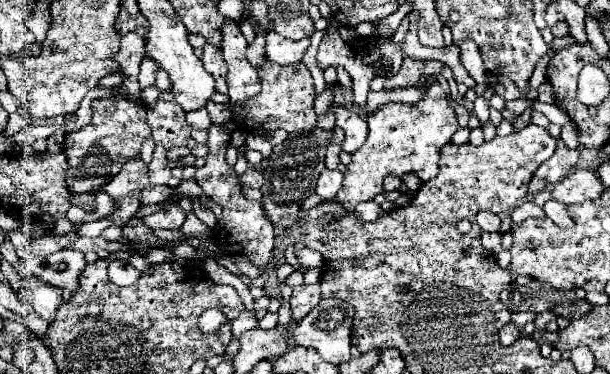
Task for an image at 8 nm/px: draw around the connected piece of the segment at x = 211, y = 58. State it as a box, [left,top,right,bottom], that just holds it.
[201,44,228,94]

